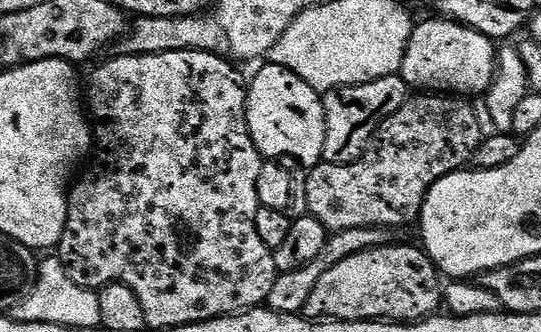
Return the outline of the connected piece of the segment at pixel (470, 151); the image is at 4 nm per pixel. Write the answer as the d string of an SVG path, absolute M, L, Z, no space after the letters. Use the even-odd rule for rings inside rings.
M422 92L410 96L408 101L395 111L375 131L358 161L349 165L327 163L312 166L308 170L307 207L308 216L319 219L323 227L338 233L351 227L383 227L398 230L421 216L421 208L435 183L447 175L457 173L472 162L475 151L483 140L481 121L477 113L461 95L442 95L440 92Z

